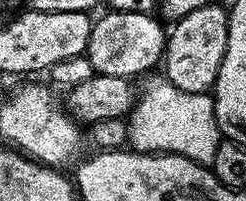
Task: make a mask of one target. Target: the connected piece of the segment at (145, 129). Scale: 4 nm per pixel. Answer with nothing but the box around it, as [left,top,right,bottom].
[128,75,224,166]

